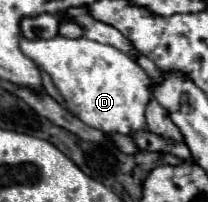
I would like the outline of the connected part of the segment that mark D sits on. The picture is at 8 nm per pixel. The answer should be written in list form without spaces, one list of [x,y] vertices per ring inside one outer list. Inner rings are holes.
[[[22,39],[22,51],[40,65],[62,93],[68,109],[86,125],[104,133],[132,135],[132,131],[146,129],[144,109],[152,99],[152,81],[146,71],[126,53],[112,45],[102,45],[90,39],[54,39],[30,41]]]

